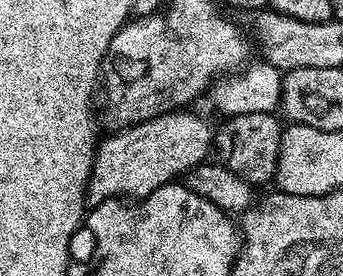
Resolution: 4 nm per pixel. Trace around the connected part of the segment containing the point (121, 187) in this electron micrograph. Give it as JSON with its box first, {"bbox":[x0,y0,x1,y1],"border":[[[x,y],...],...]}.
{"bbox":[87,110,215,206],"border":[[[176,110],[163,113],[161,116],[151,118],[147,122],[130,124],[128,128],[114,131],[114,136],[109,136],[100,141],[97,151],[93,153],[93,173],[89,175],[89,191],[87,200],[90,205],[96,206],[104,200],[118,198],[140,198],[159,190],[159,186],[172,184],[178,178],[184,177],[199,164],[206,163],[205,156],[215,144],[214,129],[209,129],[209,124],[201,116],[196,116],[191,110]]]}

